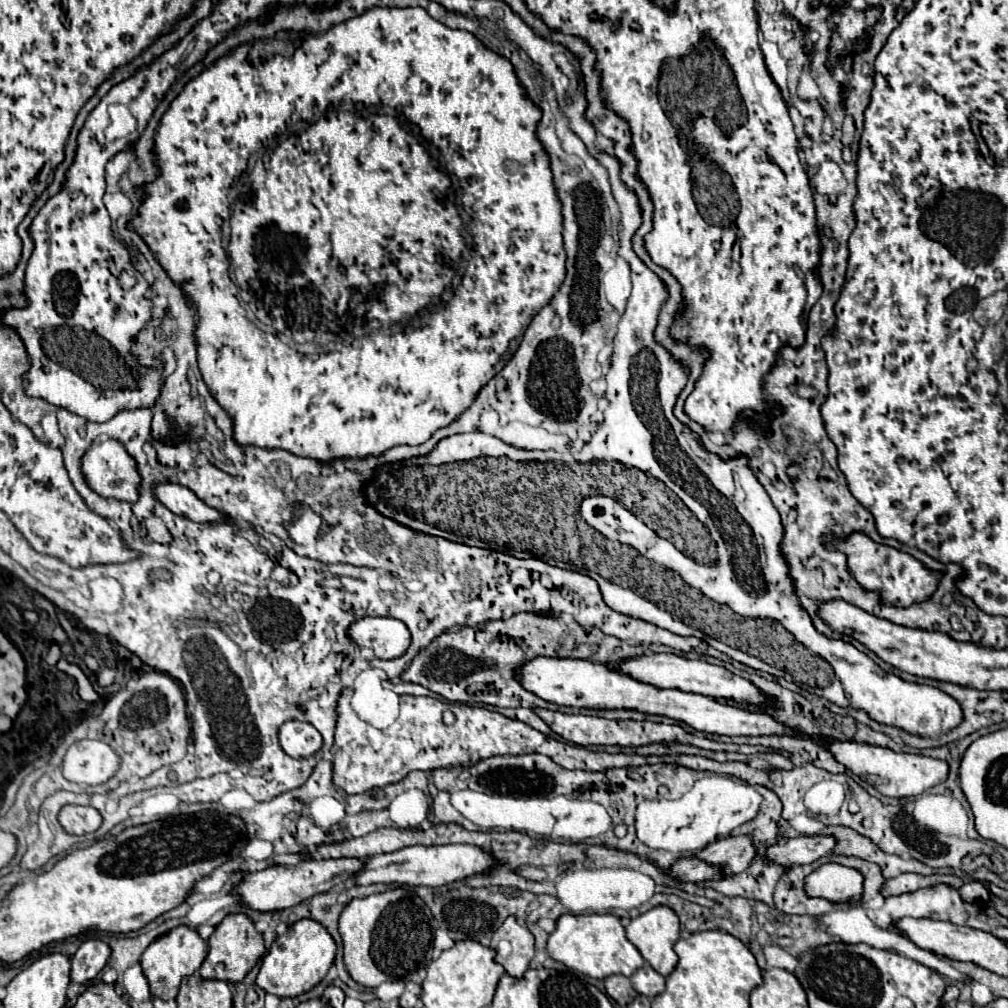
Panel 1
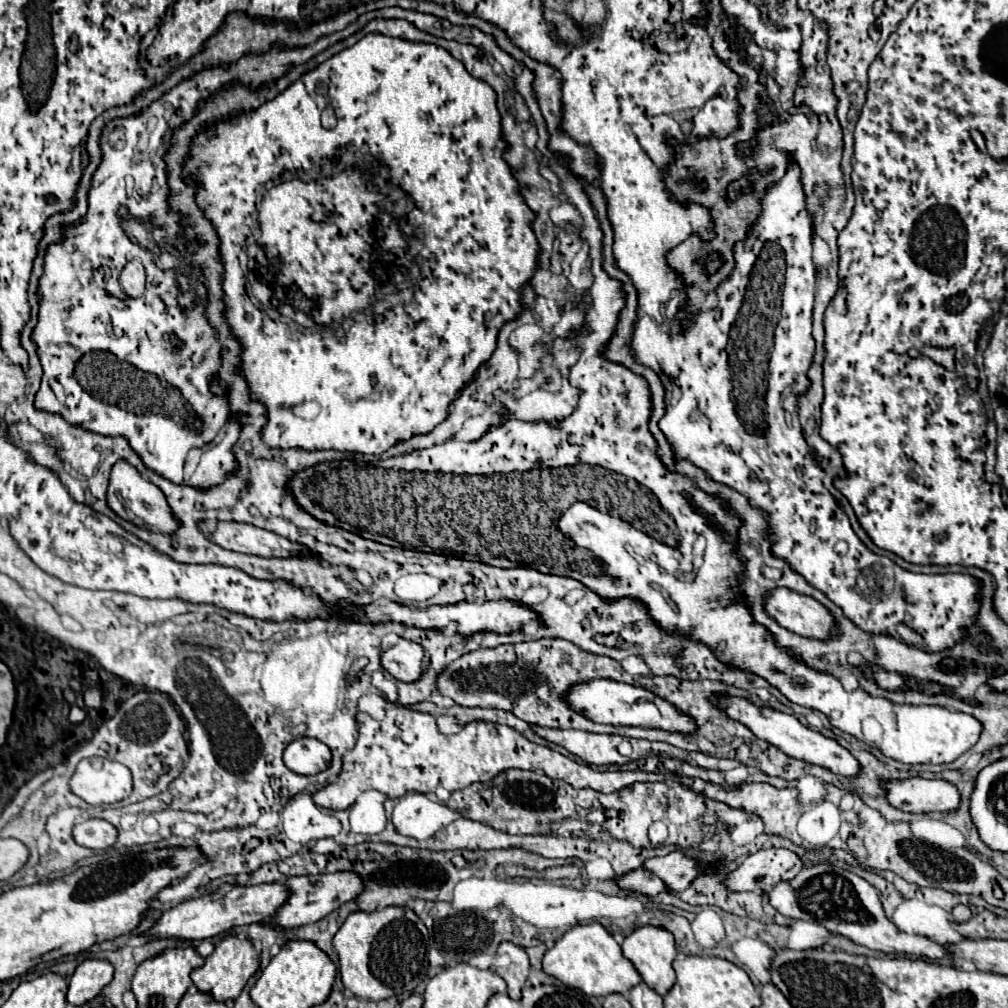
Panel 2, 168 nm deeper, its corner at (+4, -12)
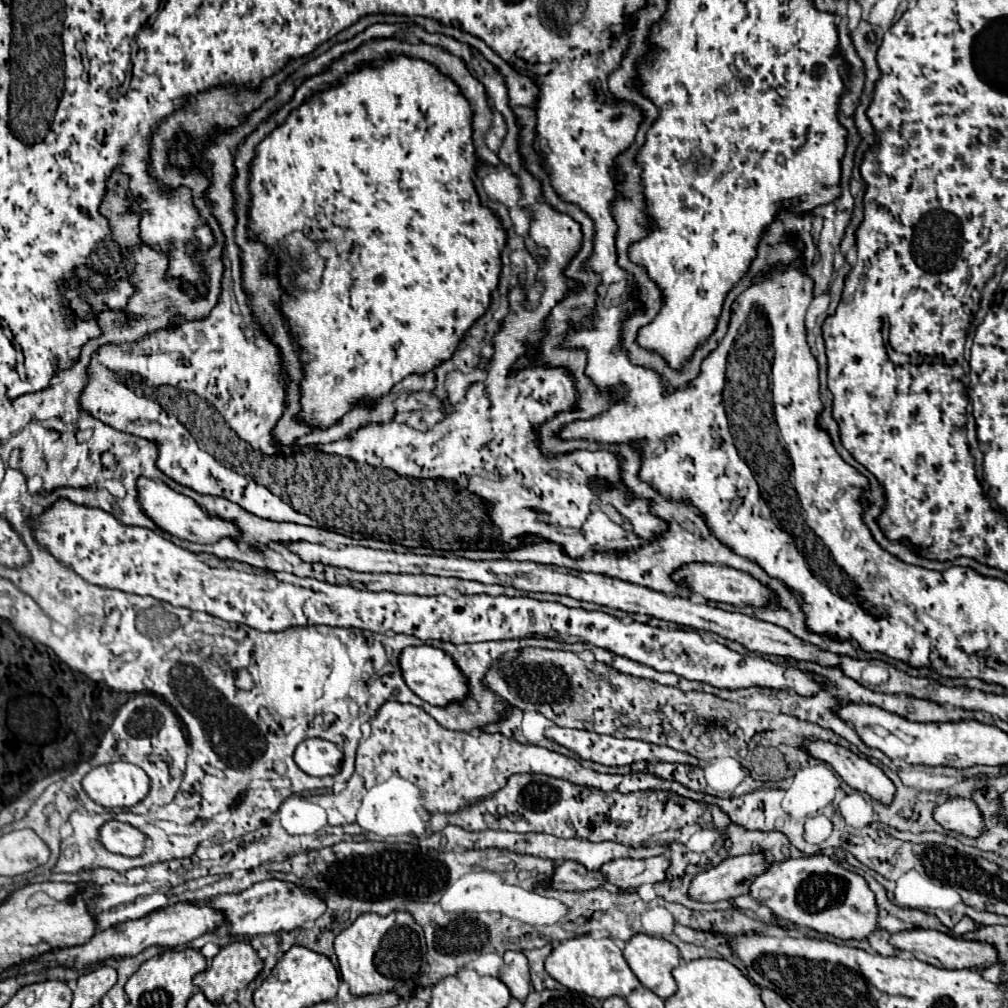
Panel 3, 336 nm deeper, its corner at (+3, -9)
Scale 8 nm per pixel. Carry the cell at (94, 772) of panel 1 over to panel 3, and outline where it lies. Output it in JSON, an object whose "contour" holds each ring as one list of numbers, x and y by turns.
{"contour":[[111,763,87,773,83,789,95,803,107,809,133,807,147,797,149,777,133,763]]}

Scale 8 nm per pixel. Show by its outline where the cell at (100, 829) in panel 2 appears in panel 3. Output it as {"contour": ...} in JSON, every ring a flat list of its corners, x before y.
{"contour":[[109,821,101,827,101,841,111,853,119,853,125,857,139,857,145,851,145,835,121,821]]}

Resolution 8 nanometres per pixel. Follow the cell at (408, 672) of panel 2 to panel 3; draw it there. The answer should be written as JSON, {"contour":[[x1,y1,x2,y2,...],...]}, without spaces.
{"contour":[[429,645,407,647,401,653,401,669,403,669,405,683,409,685,409,689,431,705,447,707,449,703,457,703,457,701,461,701,469,695,467,677,459,671,457,663,441,649,435,649,435,647,429,647]]}

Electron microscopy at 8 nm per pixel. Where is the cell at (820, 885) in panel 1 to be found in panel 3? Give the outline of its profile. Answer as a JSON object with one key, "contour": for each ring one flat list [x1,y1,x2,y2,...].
{"contour":[[825,855,813,857,799,857,799,859,785,859,773,861,749,887,749,895,769,907,779,919,795,923,797,927,815,929,823,935,833,935,839,939,865,939,877,927,877,903,873,891,869,891,865,879,853,871,843,869,839,863]]}

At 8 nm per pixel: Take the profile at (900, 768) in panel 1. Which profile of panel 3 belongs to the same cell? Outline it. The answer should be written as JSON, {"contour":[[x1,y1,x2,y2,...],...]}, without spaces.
{"contour":[[953,797,951,801,937,805,935,819,945,829,957,831,973,839,985,831,985,821,979,807,971,799,963,799,963,797]]}

